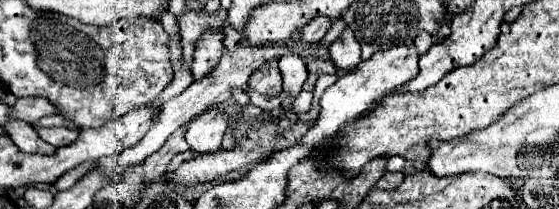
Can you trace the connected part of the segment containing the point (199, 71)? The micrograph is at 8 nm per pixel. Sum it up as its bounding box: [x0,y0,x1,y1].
[192,35,224,81]

